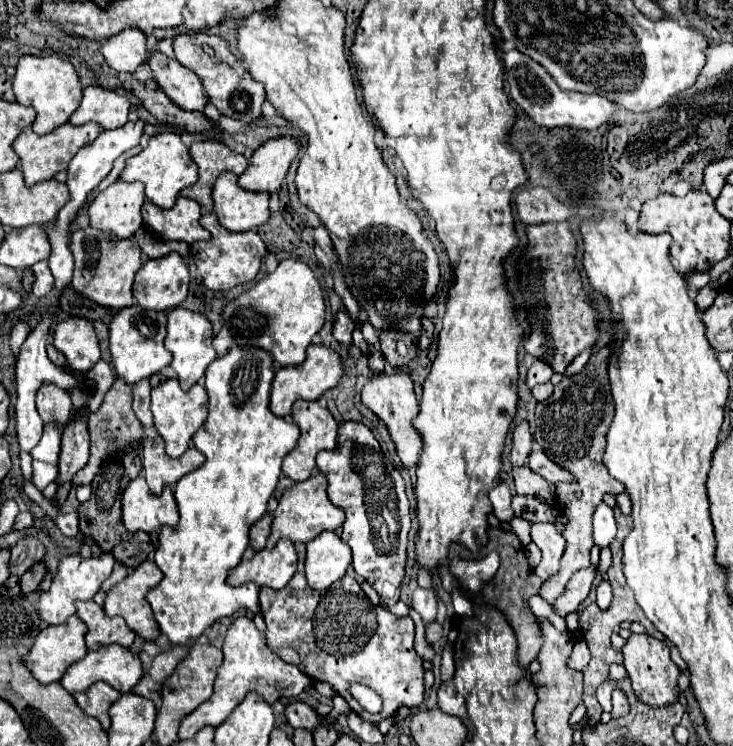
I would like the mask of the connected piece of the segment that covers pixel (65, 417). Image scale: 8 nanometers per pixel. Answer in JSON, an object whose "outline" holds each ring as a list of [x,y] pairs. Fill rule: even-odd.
{"outline":[[[41,385],[37,391],[37,411],[43,421],[57,421],[59,425],[65,425],[71,419],[73,403],[65,389],[59,389],[57,385]]]}

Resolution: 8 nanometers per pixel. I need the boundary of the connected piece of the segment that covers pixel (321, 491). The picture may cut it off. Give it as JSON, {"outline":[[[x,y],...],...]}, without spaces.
{"outline":[[[325,475],[319,477],[309,477],[307,481],[301,481],[301,483],[295,483],[291,489],[285,489],[281,499],[279,499],[279,505],[273,513],[275,521],[271,525],[271,535],[267,539],[267,545],[265,549],[273,549],[275,543],[279,539],[289,539],[289,541],[311,541],[315,539],[319,533],[323,531],[337,531],[341,525],[343,525],[343,509],[335,507],[329,499],[327,499],[327,481],[325,481]]]}

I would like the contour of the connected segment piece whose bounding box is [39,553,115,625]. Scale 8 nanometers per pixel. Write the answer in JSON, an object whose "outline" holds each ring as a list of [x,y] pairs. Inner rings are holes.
{"outline":[[[103,553],[101,557],[83,559],[81,555],[67,555],[59,561],[59,569],[53,577],[51,589],[45,591],[39,599],[39,617],[49,625],[65,623],[67,617],[75,615],[75,601],[89,601],[95,597],[95,593],[101,589],[101,583],[111,575],[115,559],[109,557],[109,553]]]}

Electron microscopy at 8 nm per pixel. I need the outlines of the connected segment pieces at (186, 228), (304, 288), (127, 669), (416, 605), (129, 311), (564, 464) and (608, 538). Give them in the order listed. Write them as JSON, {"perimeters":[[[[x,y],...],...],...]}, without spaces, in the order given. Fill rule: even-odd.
{"perimeters":[[[[177,197],[177,203],[171,209],[159,209],[151,201],[145,201],[141,215],[143,225],[149,227],[159,237],[185,243],[209,239],[209,231],[205,231],[199,225],[201,205],[193,199]]],[[[283,259],[273,273],[265,275],[255,287],[251,287],[249,291],[243,291],[237,299],[229,301],[223,309],[221,321],[231,331],[235,345],[259,347],[259,349],[267,351],[273,357],[273,361],[279,363],[281,367],[299,365],[305,359],[305,349],[311,345],[313,335],[323,327],[323,321],[325,321],[323,291],[321,291],[321,285],[319,285],[315,273],[305,263],[293,261],[293,259]]],[[[109,645],[109,647],[101,647],[99,651],[89,651],[83,659],[69,665],[65,675],[61,677],[61,685],[69,693],[77,693],[77,691],[87,691],[95,681],[105,681],[113,689],[127,693],[137,685],[141,675],[143,675],[143,669],[141,669],[139,657],[135,657],[129,649],[123,649],[119,645]]],[[[417,587],[413,593],[413,599],[411,599],[411,607],[423,617],[425,623],[429,623],[437,615],[437,597],[431,589]]],[[[139,305],[121,309],[109,325],[109,349],[113,357],[111,365],[115,375],[125,379],[129,385],[135,385],[137,381],[147,379],[167,367],[171,363],[171,353],[163,347],[165,325],[165,313],[149,313],[145,309],[139,309]]],[[[611,345],[595,349],[591,355],[589,363],[583,367],[583,371],[565,377],[553,391],[553,395],[537,403],[535,409],[535,441],[541,445],[545,455],[553,459],[561,469],[569,471],[575,481],[571,483],[557,483],[555,485],[555,507],[567,517],[567,525],[563,529],[563,537],[567,539],[565,555],[561,557],[561,569],[557,577],[551,577],[545,581],[541,587],[539,595],[553,603],[561,593],[565,583],[571,579],[571,575],[579,569],[585,569],[591,565],[589,561],[589,551],[593,547],[593,537],[591,537],[591,515],[593,509],[603,501],[605,493],[617,495],[623,493],[623,485],[613,479],[601,457],[605,451],[605,435],[613,419],[613,401],[609,393],[609,377],[607,377],[607,359],[611,353]]],[[[601,503],[597,507],[597,513],[593,517],[593,535],[595,535],[595,543],[603,549],[607,547],[615,538],[617,532],[617,524],[614,518],[614,509],[609,507],[607,503]]]]}

